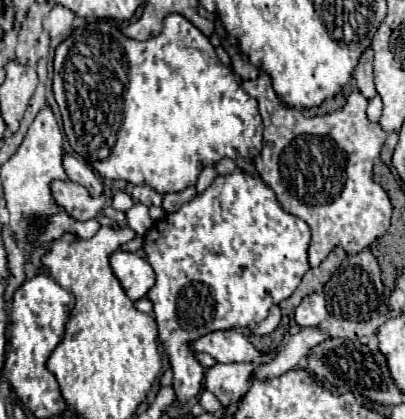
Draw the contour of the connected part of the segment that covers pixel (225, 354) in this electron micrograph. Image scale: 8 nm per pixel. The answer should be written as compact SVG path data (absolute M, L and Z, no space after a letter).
M237 329L207 333L207 335L191 341L191 349L211 355L219 363L243 363L243 361L267 363L273 355L273 353L269 353L269 355L259 353L249 343L249 339Z

